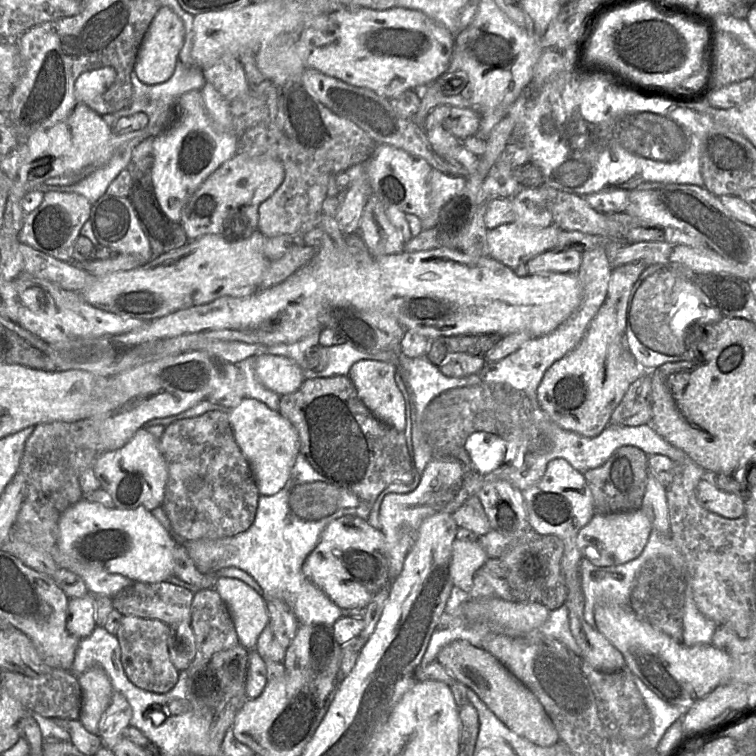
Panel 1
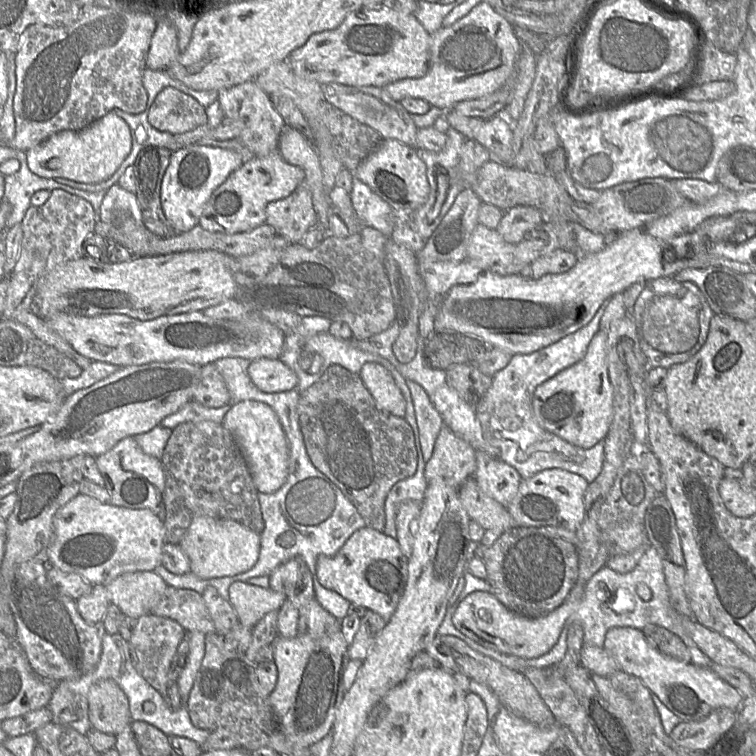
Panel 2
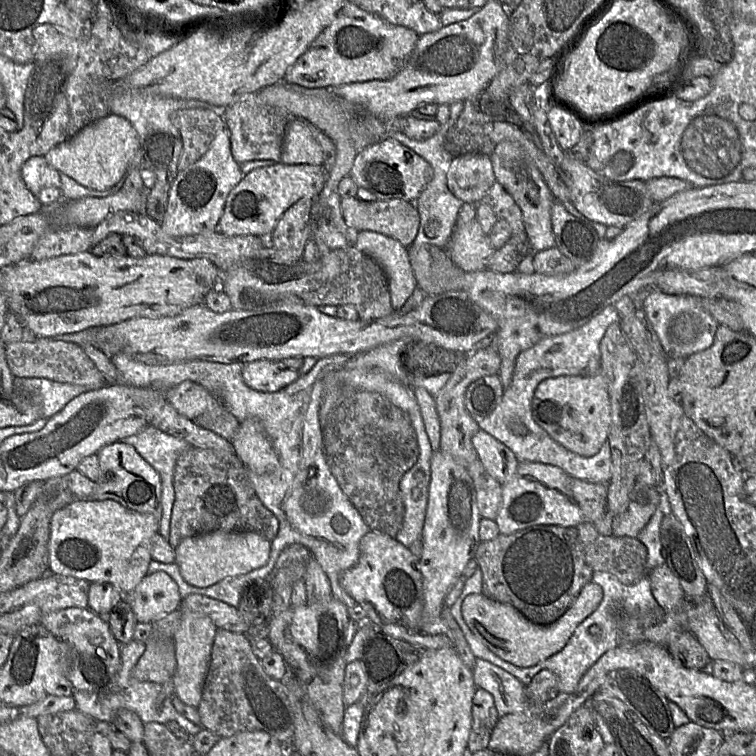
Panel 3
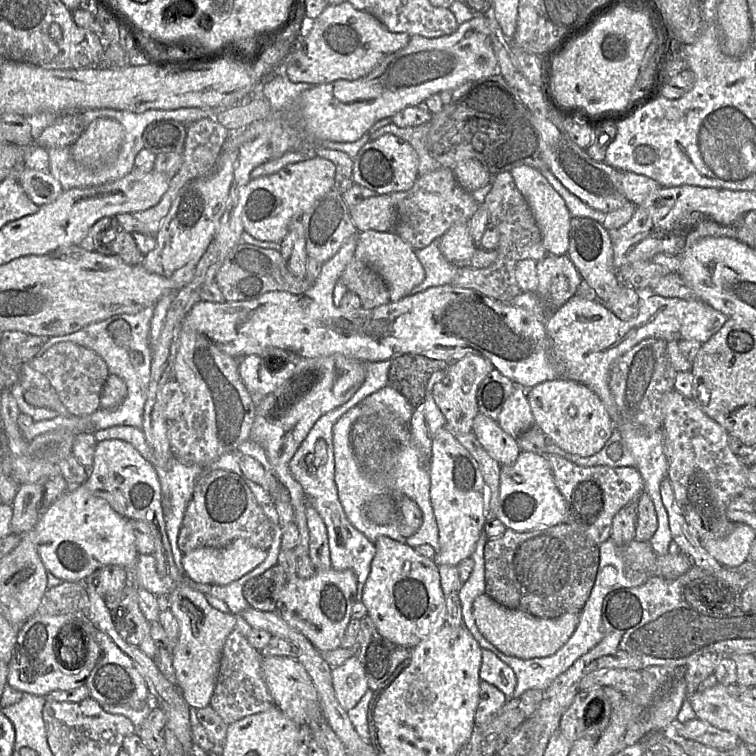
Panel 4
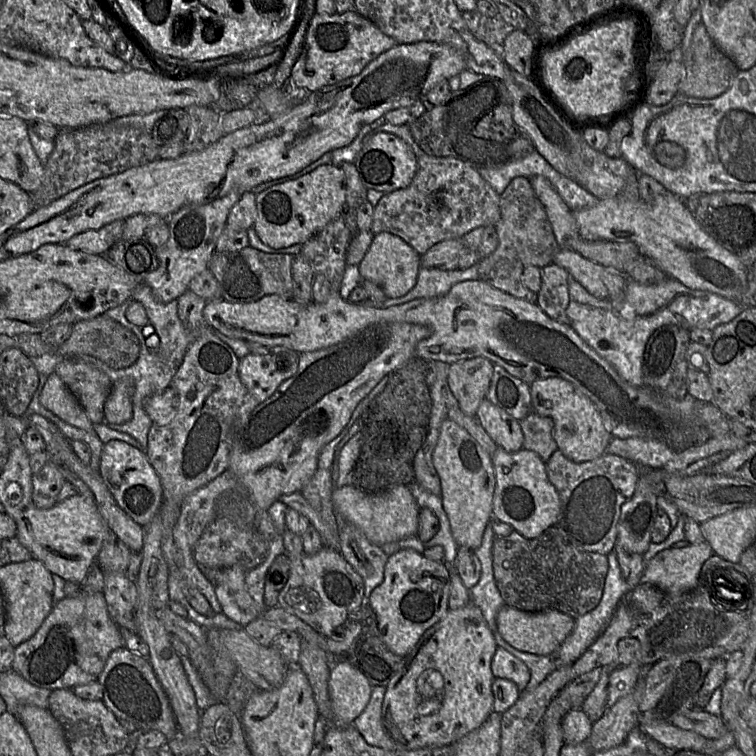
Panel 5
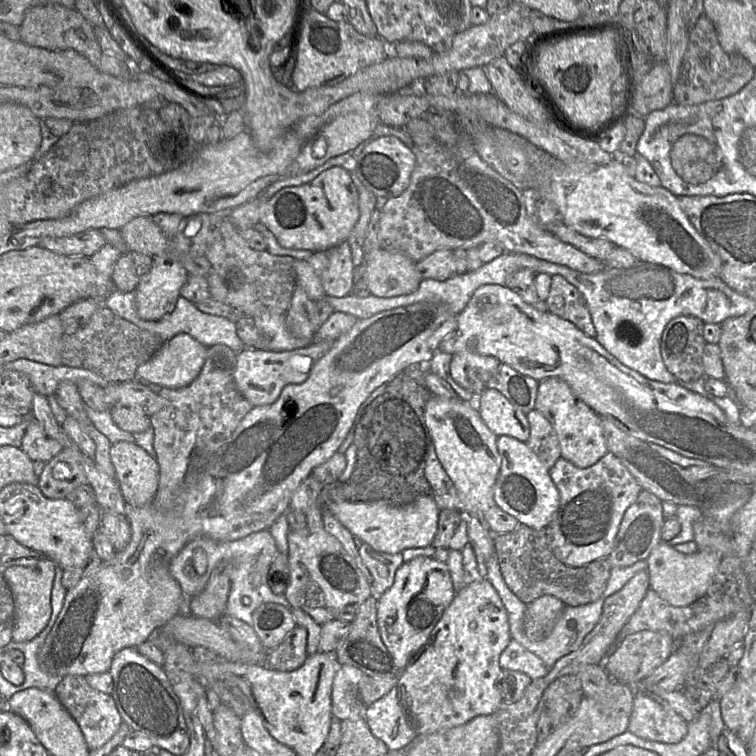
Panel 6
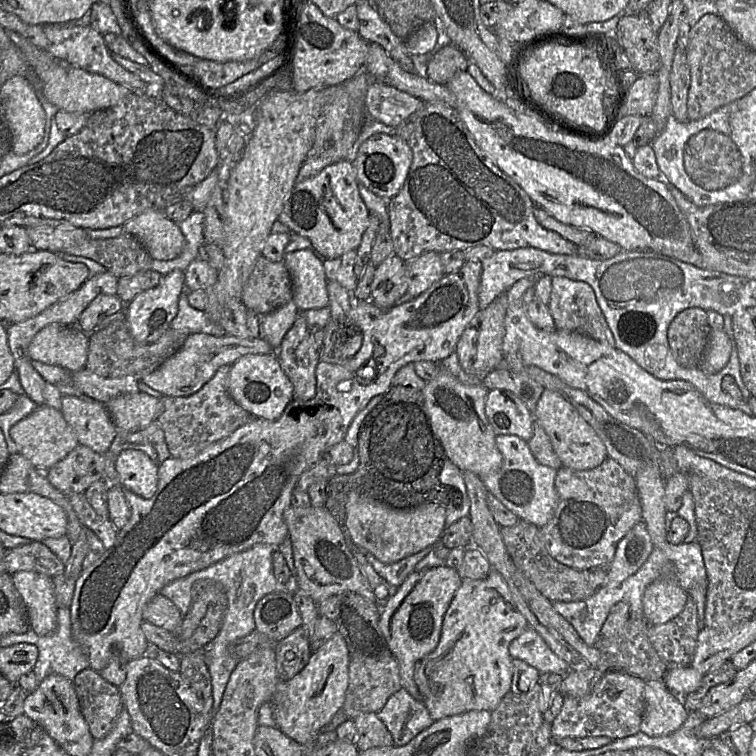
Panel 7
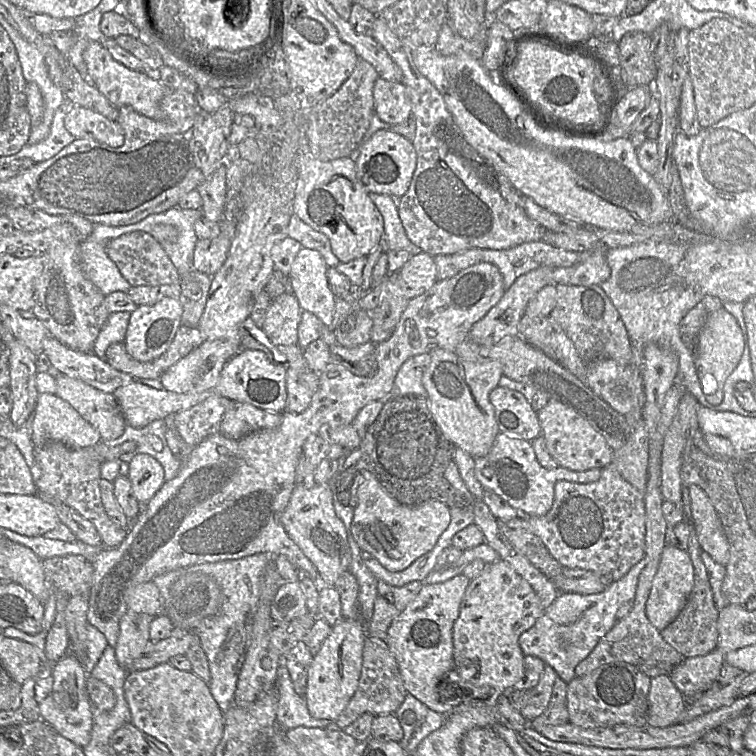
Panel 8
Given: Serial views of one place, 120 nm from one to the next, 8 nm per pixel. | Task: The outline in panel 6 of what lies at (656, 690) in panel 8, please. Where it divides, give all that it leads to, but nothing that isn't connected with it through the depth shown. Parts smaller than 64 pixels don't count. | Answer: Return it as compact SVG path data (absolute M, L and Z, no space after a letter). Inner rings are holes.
M635 690L628 730L647 740L678 743L688 732L688 722L649 694Z

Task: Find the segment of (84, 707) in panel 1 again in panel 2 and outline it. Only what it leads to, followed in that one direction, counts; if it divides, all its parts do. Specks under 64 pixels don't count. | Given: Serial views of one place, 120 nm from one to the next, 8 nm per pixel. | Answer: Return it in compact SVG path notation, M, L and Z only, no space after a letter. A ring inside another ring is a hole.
M112 679L100 680L90 687L88 705L94 730L116 736L133 721L126 696Z

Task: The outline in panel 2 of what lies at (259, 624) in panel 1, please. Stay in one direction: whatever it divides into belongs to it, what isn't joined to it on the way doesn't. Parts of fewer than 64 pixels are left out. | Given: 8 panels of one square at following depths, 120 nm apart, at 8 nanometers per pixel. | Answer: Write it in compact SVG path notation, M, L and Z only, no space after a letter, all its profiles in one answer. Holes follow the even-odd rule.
M236 581L229 586L229 602L240 625L253 628L268 612L279 610L286 596L270 588Z

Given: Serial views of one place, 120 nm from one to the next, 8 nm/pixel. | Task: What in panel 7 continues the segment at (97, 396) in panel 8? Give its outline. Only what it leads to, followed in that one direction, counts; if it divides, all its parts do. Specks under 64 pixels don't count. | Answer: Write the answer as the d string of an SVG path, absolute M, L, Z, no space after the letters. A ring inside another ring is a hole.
M67 395L62 398L61 411L76 434L79 445L100 454L109 452L118 428L104 403L86 395Z

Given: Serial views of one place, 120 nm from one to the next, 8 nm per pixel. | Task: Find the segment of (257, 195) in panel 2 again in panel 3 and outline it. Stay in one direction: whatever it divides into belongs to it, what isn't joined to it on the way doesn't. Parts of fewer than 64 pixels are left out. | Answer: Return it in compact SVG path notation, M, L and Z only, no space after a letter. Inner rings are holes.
M276 162L244 175L229 193L216 231L226 236L269 237L285 211L299 199L316 199L324 188L327 171L310 164L288 165Z

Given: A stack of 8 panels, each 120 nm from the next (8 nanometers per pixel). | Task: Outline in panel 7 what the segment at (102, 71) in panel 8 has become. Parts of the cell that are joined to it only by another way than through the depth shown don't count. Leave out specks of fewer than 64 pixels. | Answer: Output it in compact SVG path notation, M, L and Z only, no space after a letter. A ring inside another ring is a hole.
M48 23L44 24L42 27L49 40L49 46L46 51L59 61L107 77L117 84L128 87L133 92L152 92L147 83L113 59L103 35L98 33L91 26Z

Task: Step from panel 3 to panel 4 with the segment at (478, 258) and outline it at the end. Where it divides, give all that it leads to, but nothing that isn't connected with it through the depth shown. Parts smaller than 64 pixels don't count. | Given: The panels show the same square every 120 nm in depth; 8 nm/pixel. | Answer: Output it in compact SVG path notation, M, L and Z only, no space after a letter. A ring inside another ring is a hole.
M456 223L439 238L443 257L455 267L470 266L470 260L479 246L474 242L468 223Z

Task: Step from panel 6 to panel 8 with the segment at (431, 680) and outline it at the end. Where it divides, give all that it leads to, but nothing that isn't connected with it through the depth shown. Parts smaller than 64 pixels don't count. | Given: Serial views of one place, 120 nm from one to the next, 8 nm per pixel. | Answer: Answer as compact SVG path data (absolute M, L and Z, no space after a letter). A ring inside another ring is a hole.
M498 560L487 565L480 575L470 580L462 598L459 616L452 631L454 665L440 683L441 695L447 696L447 690L450 690L450 698L459 698L461 701L466 698L483 700L511 691L524 675L525 656L518 643L519 637L529 630L545 611L531 585L507 562Z

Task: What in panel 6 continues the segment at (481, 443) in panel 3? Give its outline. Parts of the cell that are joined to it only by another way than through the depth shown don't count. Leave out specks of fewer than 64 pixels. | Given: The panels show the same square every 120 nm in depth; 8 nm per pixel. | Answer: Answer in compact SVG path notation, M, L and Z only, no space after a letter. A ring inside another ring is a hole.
M484 389L479 395L479 413L497 437L507 435L521 442L527 442L530 425L524 414L502 393L495 389Z

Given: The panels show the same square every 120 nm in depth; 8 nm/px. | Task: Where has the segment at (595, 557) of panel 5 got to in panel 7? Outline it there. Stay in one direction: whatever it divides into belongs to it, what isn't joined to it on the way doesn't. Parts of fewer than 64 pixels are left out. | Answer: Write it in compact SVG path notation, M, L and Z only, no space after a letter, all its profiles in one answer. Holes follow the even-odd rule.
M520 520L511 527L500 527L505 549L516 568L551 602L577 602L592 596L598 588L589 582L589 571L575 570L552 558L545 546L540 529Z

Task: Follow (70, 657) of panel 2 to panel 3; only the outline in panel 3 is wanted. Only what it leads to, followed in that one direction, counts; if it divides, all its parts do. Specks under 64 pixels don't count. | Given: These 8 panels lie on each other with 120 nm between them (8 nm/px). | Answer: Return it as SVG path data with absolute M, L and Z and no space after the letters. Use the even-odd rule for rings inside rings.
M66 608L46 615L40 622L57 639L72 648L69 680L74 690L97 692L112 682L121 666L120 644L108 623L88 608Z

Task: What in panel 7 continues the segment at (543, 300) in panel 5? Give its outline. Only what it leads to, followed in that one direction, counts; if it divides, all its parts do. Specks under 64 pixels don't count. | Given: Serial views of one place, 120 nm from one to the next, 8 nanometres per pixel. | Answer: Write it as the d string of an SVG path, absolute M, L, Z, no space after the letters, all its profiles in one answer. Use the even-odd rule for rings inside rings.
M560 276L552 277L552 291L548 307L558 330L580 333L616 348L613 333L597 303L595 292L586 282Z

